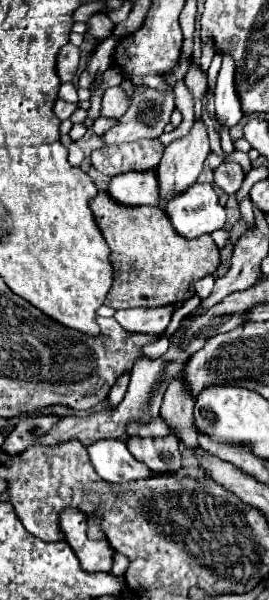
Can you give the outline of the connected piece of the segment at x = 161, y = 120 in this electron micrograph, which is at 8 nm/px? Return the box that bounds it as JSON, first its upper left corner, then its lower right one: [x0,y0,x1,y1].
[101,53,191,143]

